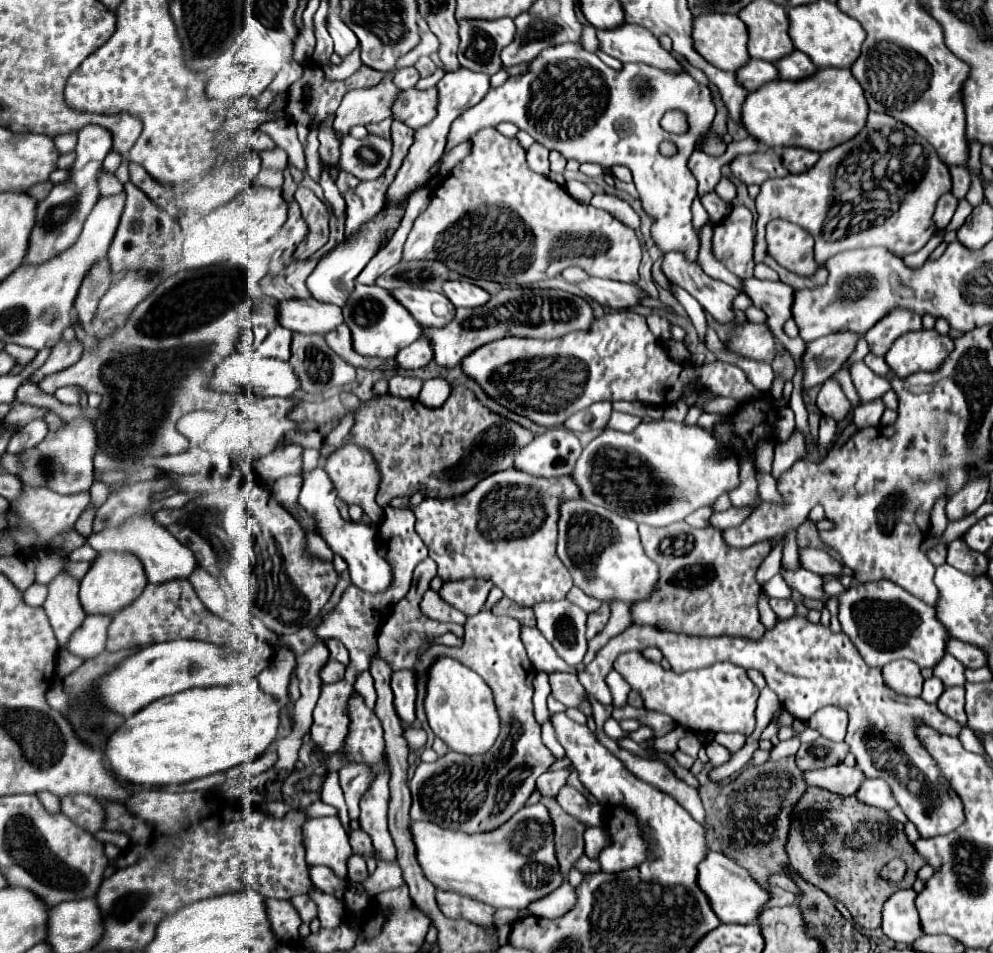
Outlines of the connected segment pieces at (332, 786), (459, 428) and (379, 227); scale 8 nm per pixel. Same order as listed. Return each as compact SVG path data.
M328 771L328 777L322 785L322 793L320 793L320 799L324 803L330 803L338 809L338 817L342 821L342 825L346 827L346 833L350 835L350 817L346 813L346 803L344 803L344 793L340 789L340 783L338 783L338 771Z
M462 385L454 387L446 403L438 409L428 409L418 401L398 399L394 395L382 395L362 403L352 393L340 393L320 403L298 403L290 417L310 419L322 427L332 417L344 417L346 411L354 411L356 415L352 441L368 449L378 461L382 483L376 503L382 509L394 497L414 495L414 491L424 493L424 497L434 495L436 499L462 495L462 491L470 491L478 479L508 469L514 461L512 449L524 447L534 437L518 423L486 409Z
M398 207L398 211L390 211L390 215L386 215L386 221L380 217L374 223L370 223L370 227L366 227L366 239L362 239L362 243L354 243L354 247L342 247L342 243L338 247L334 247L332 251L328 251L318 267L314 269L314 273L308 277L308 287L314 299L322 299L326 303L338 303L338 307L342 307L342 303L346 303L346 299L350 297L350 293L354 291L354 279L360 275L360 271L366 267L366 263L378 253L374 251L374 239L378 239L378 235L382 235L382 231L388 229L396 229L398 223L402 221L404 215L404 207Z

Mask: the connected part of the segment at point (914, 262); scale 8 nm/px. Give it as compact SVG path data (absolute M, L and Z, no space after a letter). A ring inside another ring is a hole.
M938 231L936 235L934 235L934 239L930 239L918 253L914 253L914 255L908 255L906 259L904 259L904 265L906 267L910 267L910 269L918 269L918 267L922 267L924 265L924 261L928 259L928 255L942 243L942 237L944 237L944 233L942 231Z

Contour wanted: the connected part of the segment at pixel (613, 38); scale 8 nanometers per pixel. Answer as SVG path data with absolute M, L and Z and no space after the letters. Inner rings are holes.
M622 25L610 31L598 31L600 47L620 59L622 63L646 63L660 71L686 73L686 67L678 57L664 49L646 27L640 25Z

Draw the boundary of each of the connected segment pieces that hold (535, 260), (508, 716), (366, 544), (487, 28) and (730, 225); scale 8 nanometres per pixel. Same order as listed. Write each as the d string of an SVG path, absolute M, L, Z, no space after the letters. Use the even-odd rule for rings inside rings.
M480 129L478 133L474 133L470 137L470 153L464 157L462 163L458 163L450 175L446 179L442 179L442 183L438 187L432 189L430 193L430 205L418 215L418 219L414 221L412 231L408 233L408 239L404 243L404 251L402 251L402 259L404 261L412 261L412 259L436 259L442 261L448 269L466 275L470 279L488 279L494 283L516 283L516 285L526 285L526 283L534 283L534 281L544 281L544 279L552 279L556 275L560 275L566 267L570 265L578 265L582 267L588 275L592 277L602 277L602 279L614 279L614 281L622 281L622 283L638 283L639 273L638 269L642 258L642 245L636 237L636 231L626 227L624 223L620 223L616 217L612 217L608 211L596 209L592 205L584 205L576 199L572 199L572 195L558 185L556 181L550 181L544 175L538 175L534 171L530 171L530 167L526 165L526 151L522 149L522 145L518 143L518 139L508 139L504 135L500 135L496 129ZM560 245L560 255L552 255L554 247Z
M483 608L478 614L470 616L464 625L464 638L462 647L444 647L444 645L434 645L426 651L424 661L428 663L426 667L420 667L420 679L426 677L430 665L438 657L452 657L460 661L462 665L470 667L476 671L486 685L494 693L496 707L500 711L500 721L502 721L502 731L498 741L494 743L494 751L490 755L480 755L478 759L466 759L464 755L458 753L448 753L440 757L436 763L420 763L414 777L410 779L410 791L412 791L412 809L410 817L412 821L430 821L436 823L442 829L452 829L452 831L462 831L462 833L486 833L494 831L500 825L504 825L534 791L536 779L546 773L552 763L556 763L554 755L550 749L542 743L540 739L540 725L534 719L534 709L532 709L532 679L536 675L526 649L520 641L520 623L516 619L508 616L495 616L490 610ZM506 783L506 789L502 789L502 799L496 799L500 787Z
M322 463L318 467L314 467L312 471L300 469L300 477L302 477L302 491L298 495L298 503L306 511L310 511L312 517L318 521L320 535L322 535L322 539L326 539L326 543L330 543L332 551L344 557L344 561L348 563L352 583L366 593L386 591L392 583L392 569L390 569L390 563L386 559L382 559L376 551L376 543L374 543L374 537L378 535L376 529L372 529L370 525L364 525L364 523L344 521L340 517L340 513L336 509L336 491L334 491L334 485L332 485L328 473L324 471ZM316 499L318 499L318 507L316 507Z
M510 17L494 21L462 21L458 61L462 67L494 75L502 69L500 51L512 43L516 25Z
M734 205L728 217L716 225L716 259L722 261L740 279L754 277L754 215L744 205Z

